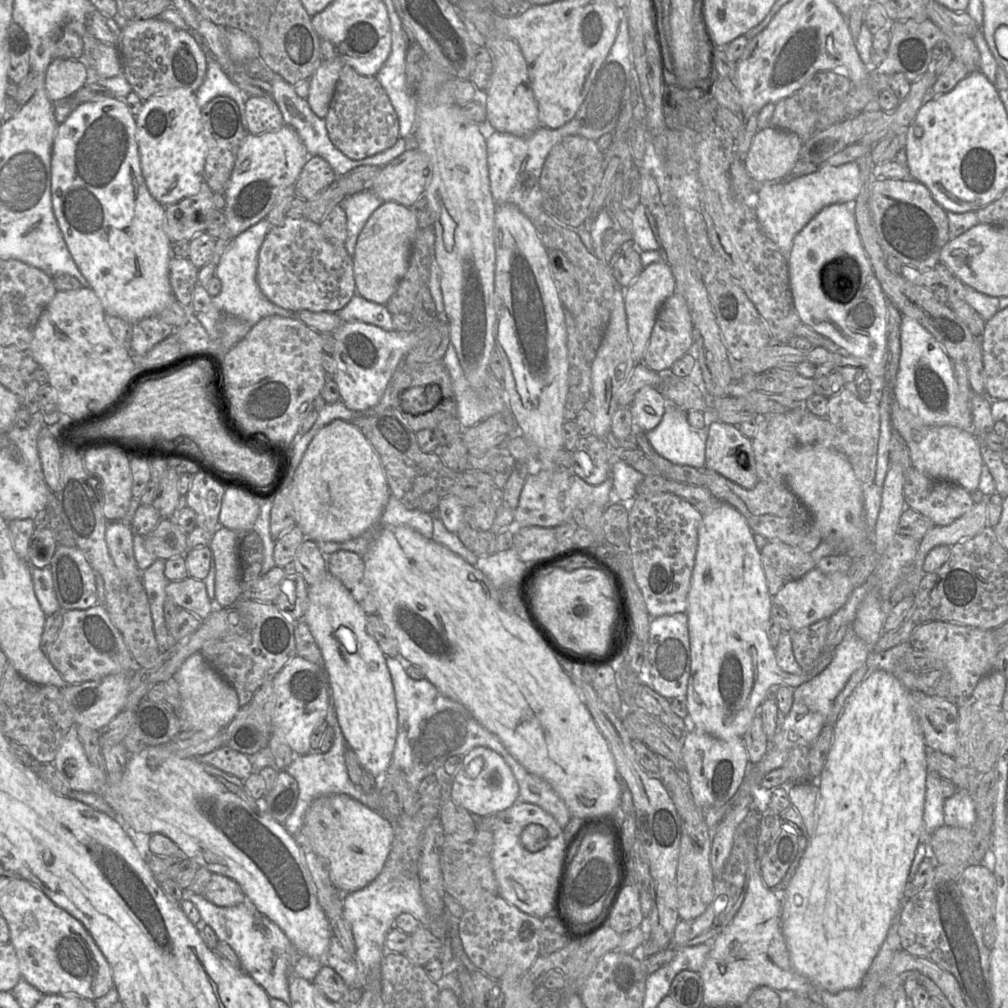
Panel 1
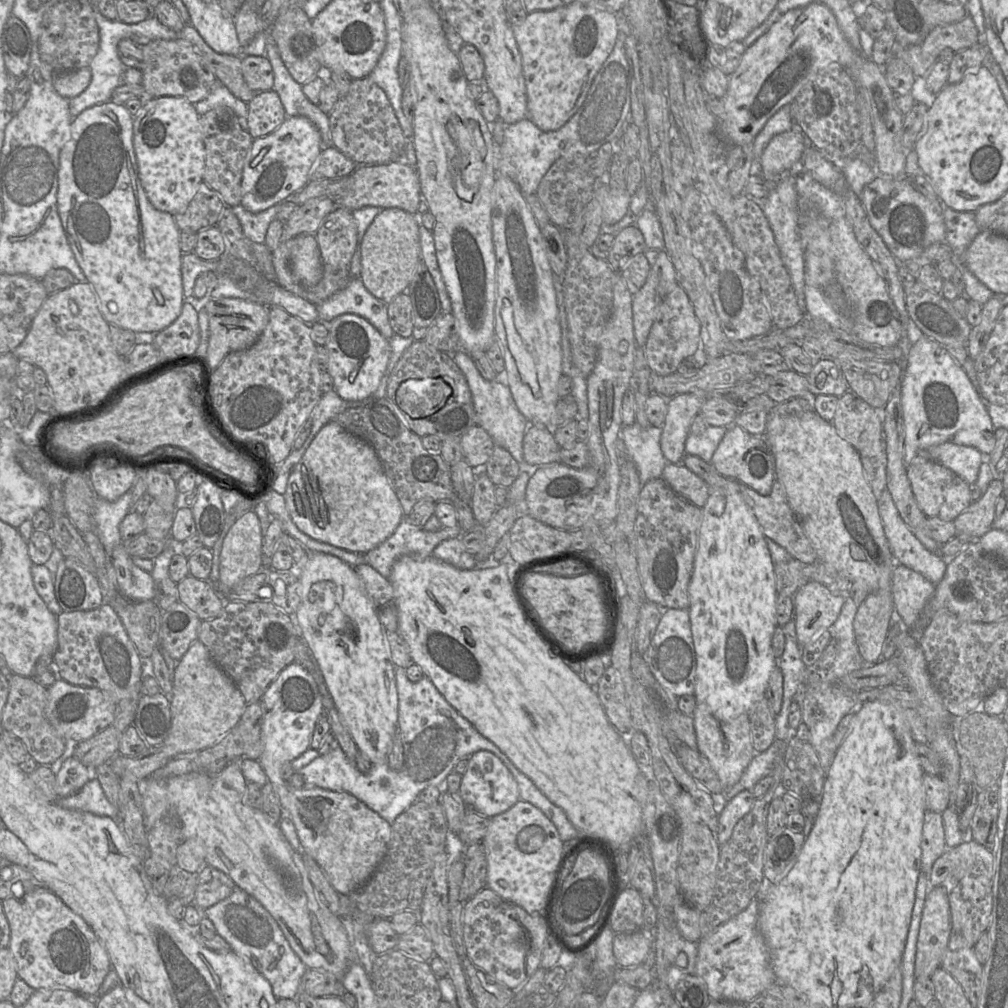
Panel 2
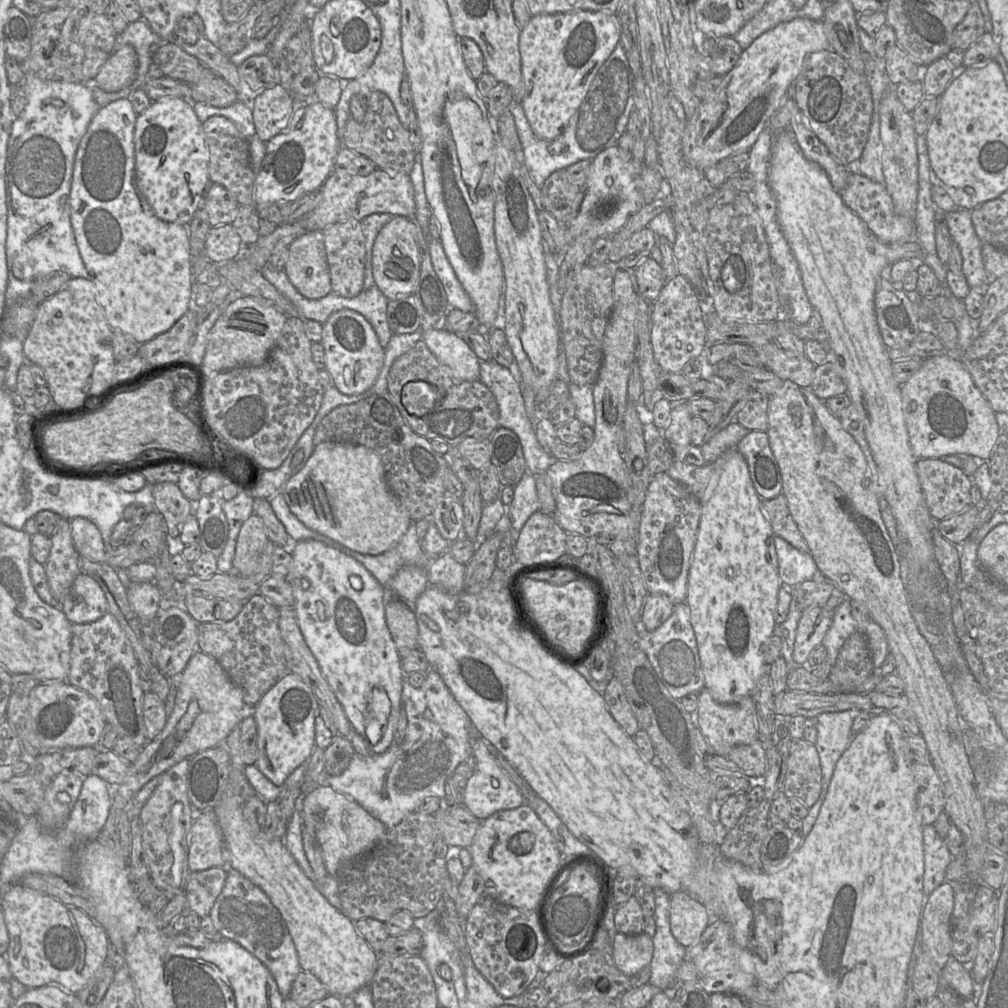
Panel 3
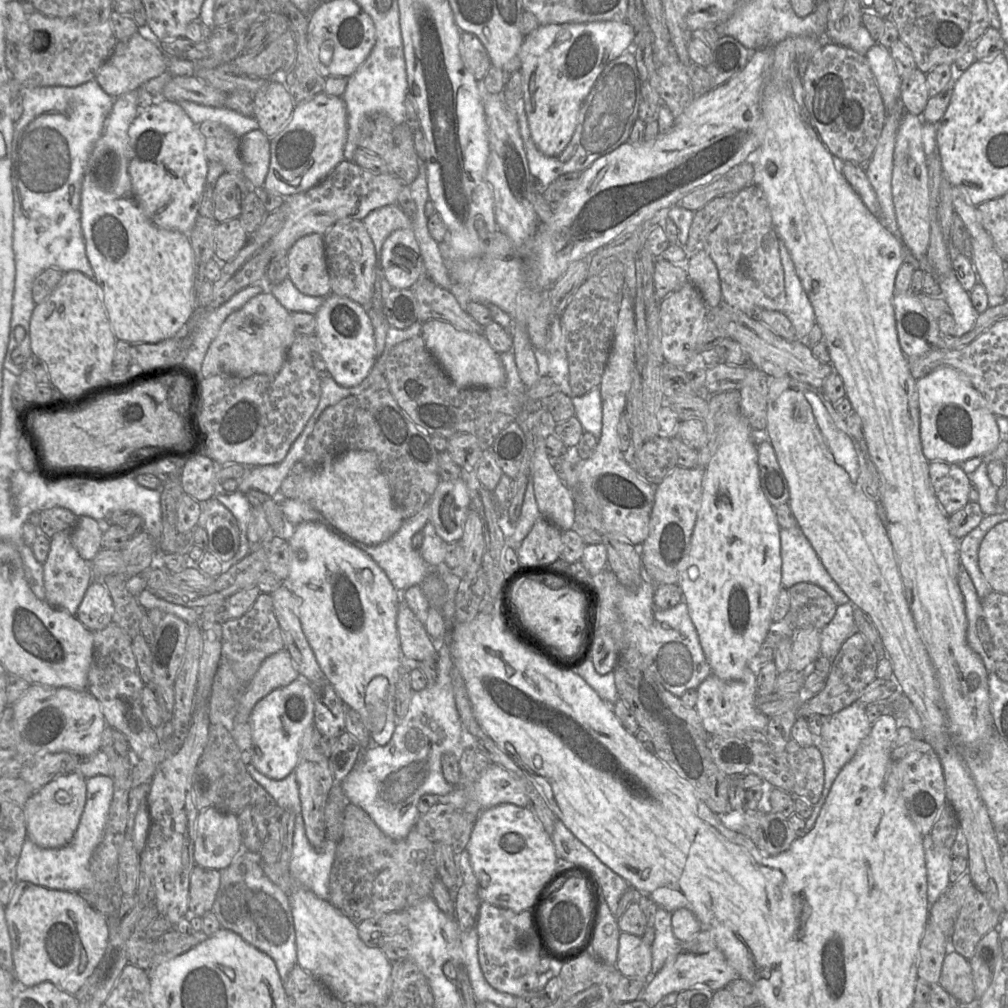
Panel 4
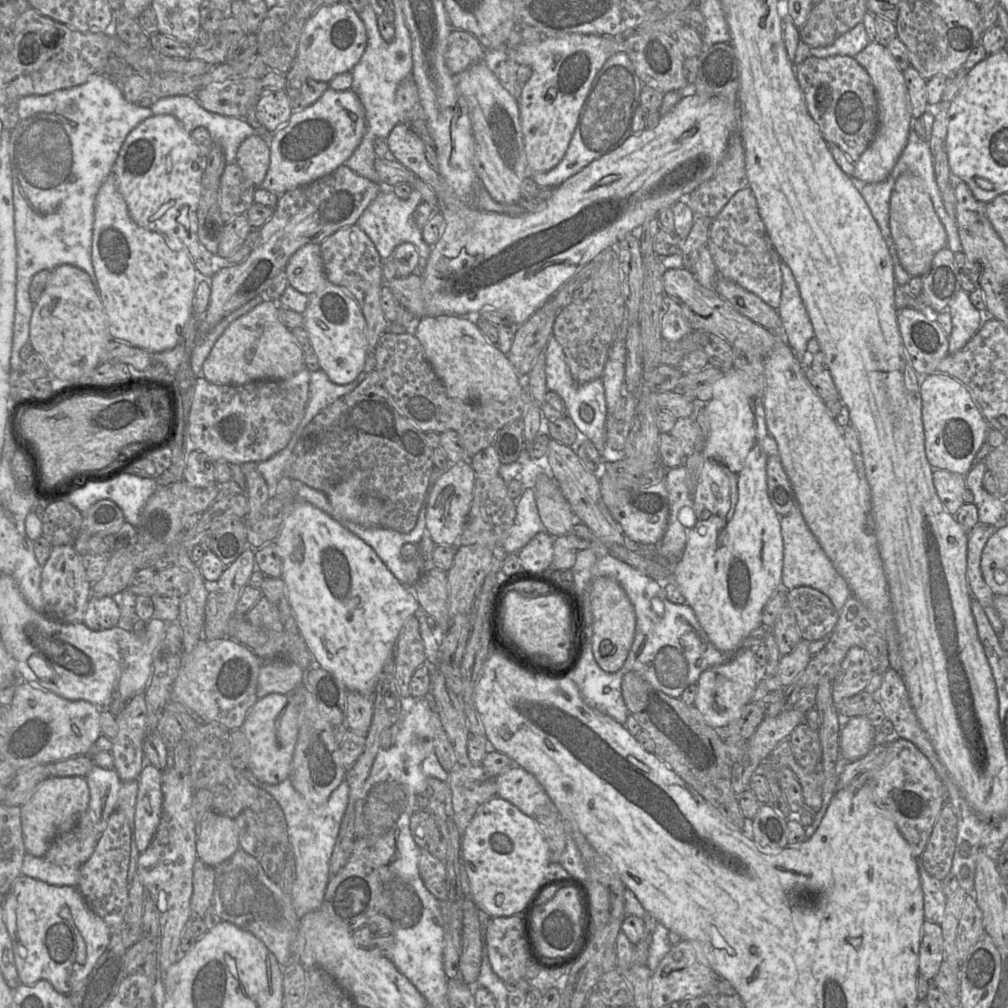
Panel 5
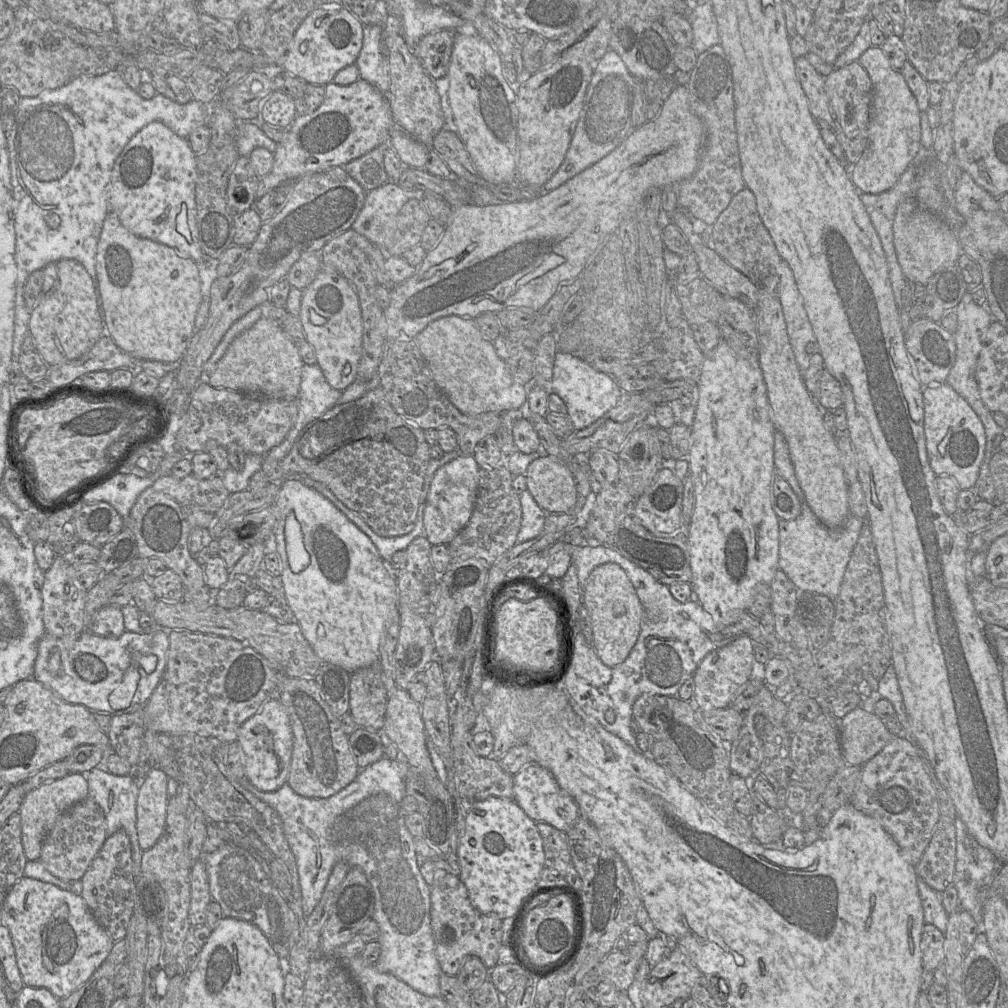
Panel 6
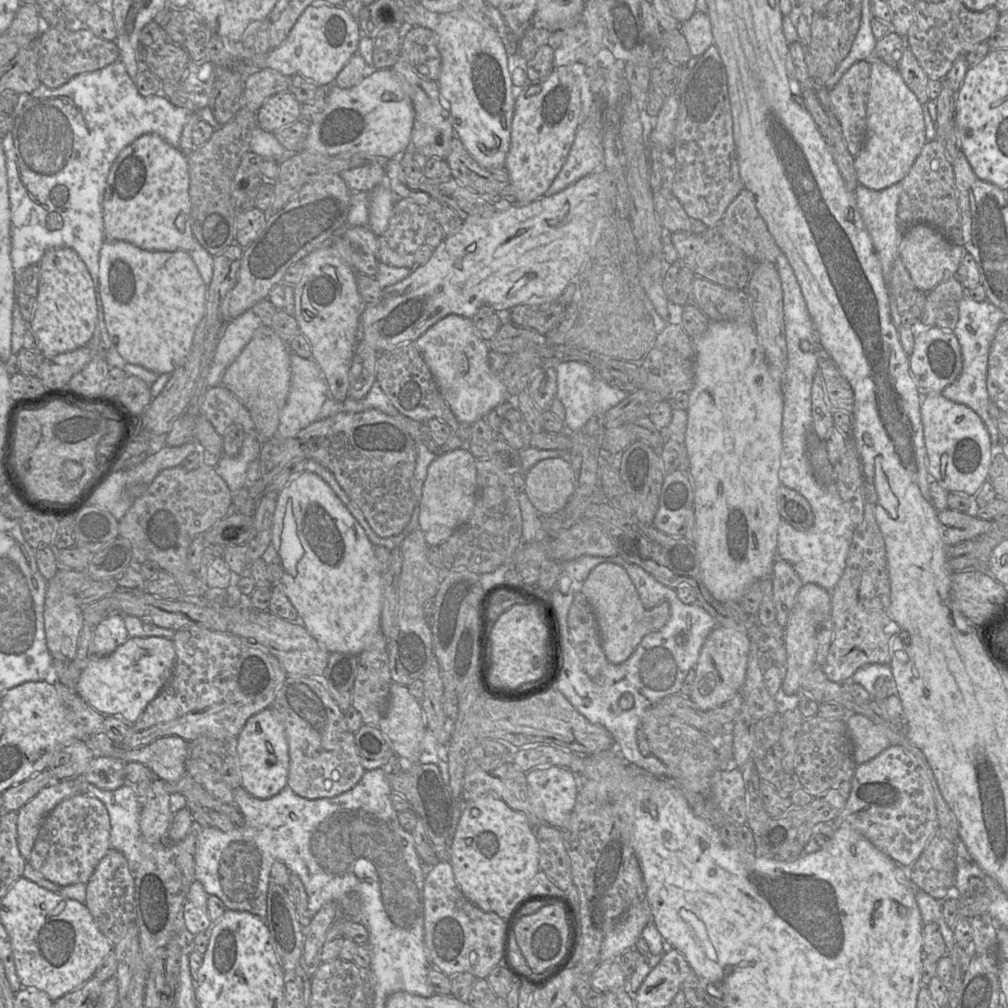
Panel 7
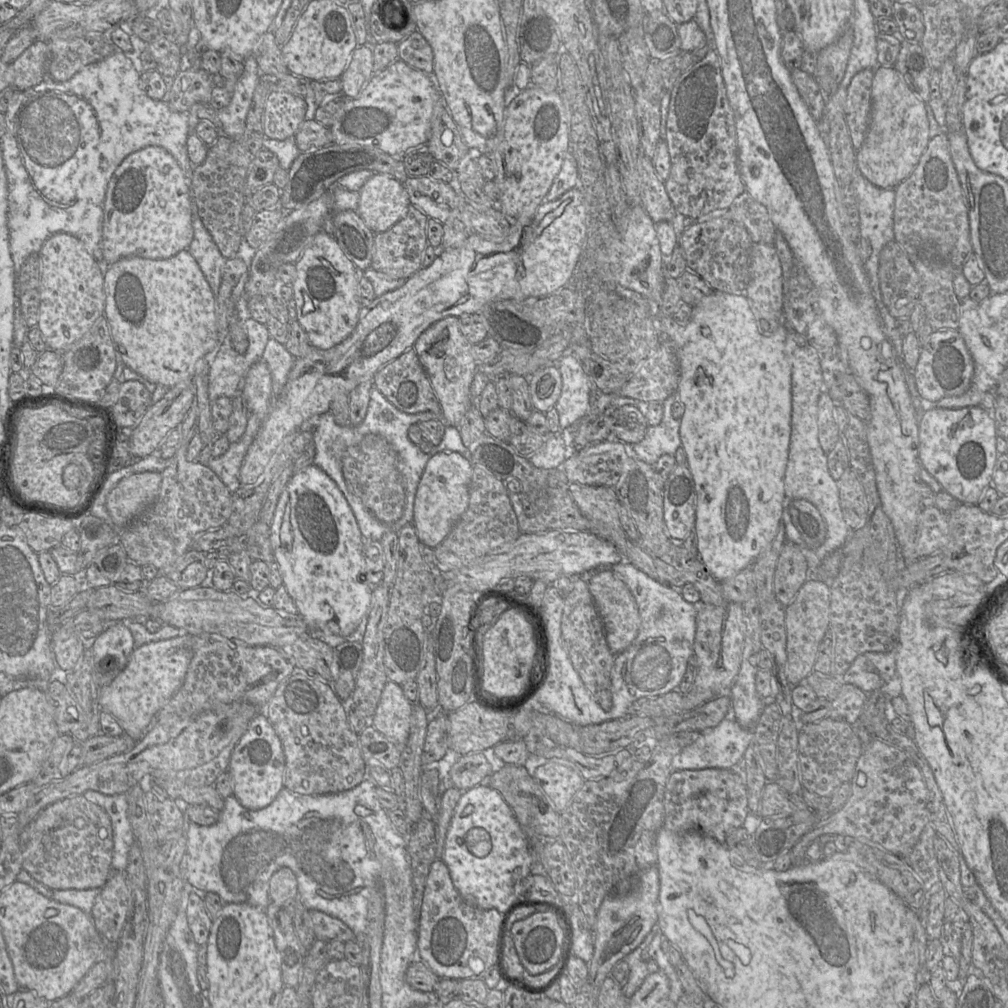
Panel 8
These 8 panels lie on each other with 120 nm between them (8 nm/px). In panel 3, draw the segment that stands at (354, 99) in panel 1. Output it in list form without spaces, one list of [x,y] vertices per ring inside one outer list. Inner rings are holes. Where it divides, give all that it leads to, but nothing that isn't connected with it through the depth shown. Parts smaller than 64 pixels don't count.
[[[381,91],[367,93],[366,112],[362,121],[350,117],[345,126],[343,146],[370,159],[377,168],[409,174],[416,153],[405,127],[400,123],[396,110],[386,94]]]

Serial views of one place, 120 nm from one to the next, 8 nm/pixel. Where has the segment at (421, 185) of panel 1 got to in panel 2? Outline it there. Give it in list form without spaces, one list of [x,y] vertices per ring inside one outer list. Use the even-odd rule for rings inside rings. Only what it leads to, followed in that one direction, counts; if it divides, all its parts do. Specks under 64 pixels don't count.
[[[399,162],[378,165],[360,165],[350,175],[352,186],[348,193],[336,201],[337,207],[349,211],[375,206],[381,209],[399,208],[413,215],[420,215],[423,199],[416,168]]]

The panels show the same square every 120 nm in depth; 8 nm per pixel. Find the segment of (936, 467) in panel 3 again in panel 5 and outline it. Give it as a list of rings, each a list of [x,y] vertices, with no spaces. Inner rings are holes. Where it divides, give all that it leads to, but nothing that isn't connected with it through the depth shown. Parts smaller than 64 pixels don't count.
[[[945,469],[933,470],[933,484],[945,510],[952,516],[964,504],[963,494],[966,487],[966,476]]]

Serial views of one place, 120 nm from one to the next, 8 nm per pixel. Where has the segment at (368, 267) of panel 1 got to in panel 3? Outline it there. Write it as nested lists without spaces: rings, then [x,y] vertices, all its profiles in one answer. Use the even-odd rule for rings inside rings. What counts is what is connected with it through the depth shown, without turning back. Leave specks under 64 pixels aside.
[[[394,215],[375,238],[372,248],[374,283],[388,300],[413,295],[420,274],[420,252],[416,241],[416,223]]]

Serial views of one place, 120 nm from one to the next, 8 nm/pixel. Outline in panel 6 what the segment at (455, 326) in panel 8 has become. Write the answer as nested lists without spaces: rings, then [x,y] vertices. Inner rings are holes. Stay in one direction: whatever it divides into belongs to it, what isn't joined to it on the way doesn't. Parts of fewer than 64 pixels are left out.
[[[441,317],[429,323],[414,339],[436,385],[463,414],[524,409],[529,386],[513,381],[505,360],[498,357],[492,341],[482,334],[475,319]]]

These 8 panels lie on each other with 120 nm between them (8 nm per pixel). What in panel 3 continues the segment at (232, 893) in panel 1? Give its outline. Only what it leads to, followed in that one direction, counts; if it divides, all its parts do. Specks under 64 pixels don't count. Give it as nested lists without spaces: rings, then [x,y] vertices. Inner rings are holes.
[[[212,867],[190,872],[185,889],[188,911],[200,918],[209,915],[224,887],[227,869],[228,867]]]

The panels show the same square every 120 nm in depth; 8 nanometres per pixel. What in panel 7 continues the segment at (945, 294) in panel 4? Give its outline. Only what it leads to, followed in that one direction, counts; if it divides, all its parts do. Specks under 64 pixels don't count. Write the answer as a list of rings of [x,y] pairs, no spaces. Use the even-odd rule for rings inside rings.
[[[966,292],[958,304],[958,309],[959,320],[953,333],[957,337],[961,349],[962,371],[958,378],[944,388],[941,393],[945,398],[953,402],[968,406],[980,416],[990,435],[993,457],[998,452],[1002,452],[1001,448],[1003,445],[999,444],[999,439],[1004,437],[997,428],[996,420],[988,412],[990,401],[986,385],[988,357],[996,331],[1007,317],[1000,308],[989,300],[977,302],[970,298]]]

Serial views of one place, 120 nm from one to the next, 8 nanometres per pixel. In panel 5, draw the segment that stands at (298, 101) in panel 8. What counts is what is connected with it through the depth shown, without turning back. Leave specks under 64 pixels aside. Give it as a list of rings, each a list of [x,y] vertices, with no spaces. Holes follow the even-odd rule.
[[[285,90],[263,93],[255,104],[259,120],[269,133],[286,124],[294,111]]]

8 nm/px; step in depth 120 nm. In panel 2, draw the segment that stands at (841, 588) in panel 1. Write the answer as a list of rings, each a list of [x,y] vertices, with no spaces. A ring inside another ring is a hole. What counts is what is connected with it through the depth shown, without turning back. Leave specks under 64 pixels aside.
[[[813,580],[798,589],[793,596],[793,615],[800,652],[803,646],[836,621],[844,601],[843,596],[833,594]]]

